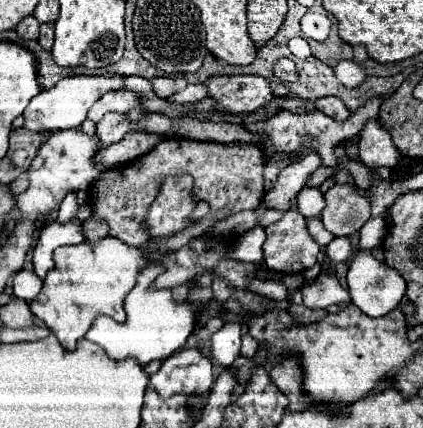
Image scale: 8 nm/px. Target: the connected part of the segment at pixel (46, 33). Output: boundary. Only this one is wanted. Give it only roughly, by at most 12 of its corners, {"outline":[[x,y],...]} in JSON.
{"outline":[[41,25],[39,45],[51,51],[53,25]]}

